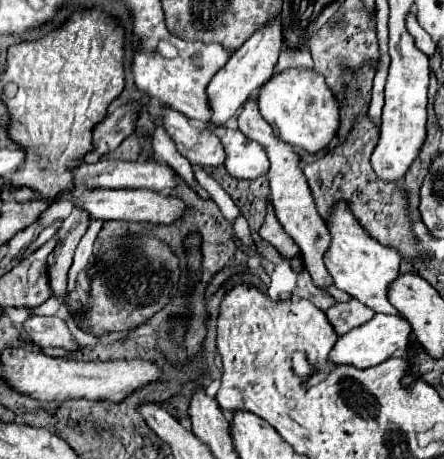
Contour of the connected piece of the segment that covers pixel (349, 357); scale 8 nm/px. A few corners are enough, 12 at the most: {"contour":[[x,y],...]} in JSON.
{"contour":[[375,314],[343,334],[329,358],[371,368],[403,356],[413,328]]}

